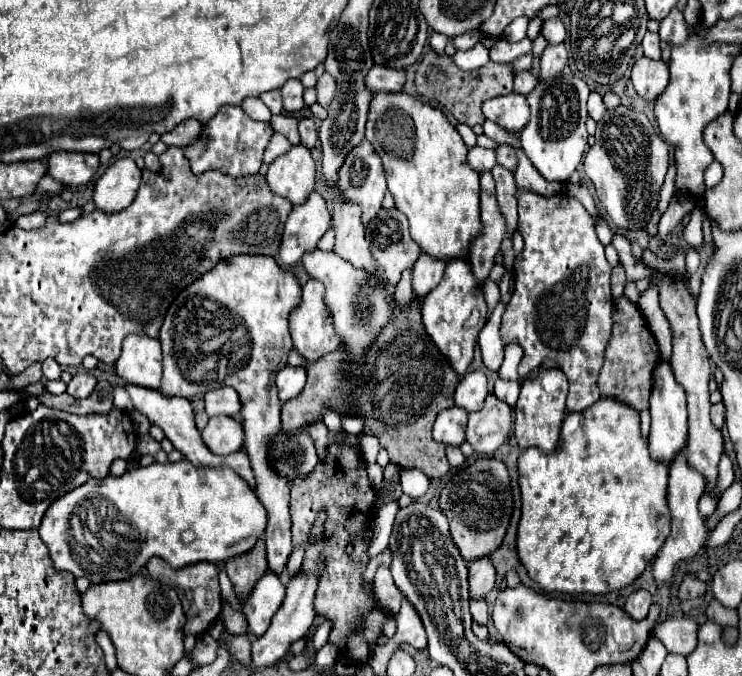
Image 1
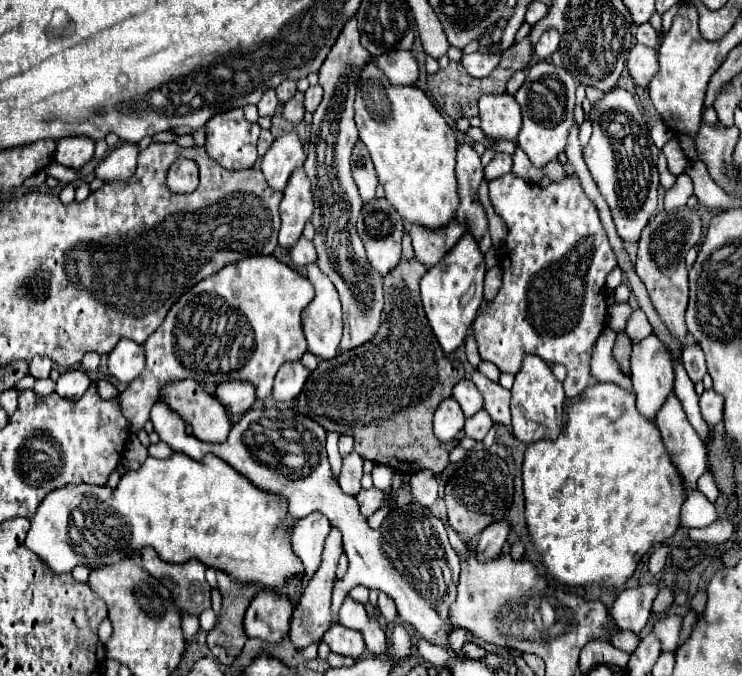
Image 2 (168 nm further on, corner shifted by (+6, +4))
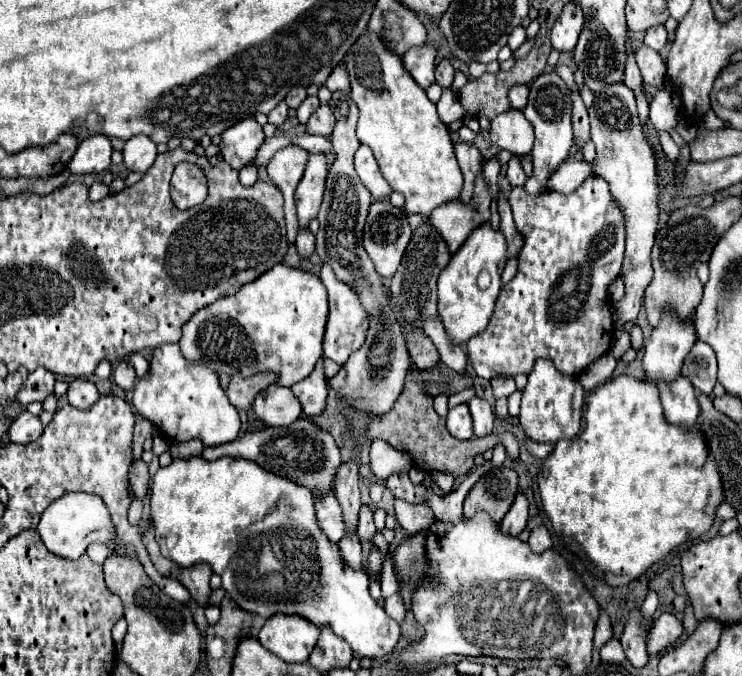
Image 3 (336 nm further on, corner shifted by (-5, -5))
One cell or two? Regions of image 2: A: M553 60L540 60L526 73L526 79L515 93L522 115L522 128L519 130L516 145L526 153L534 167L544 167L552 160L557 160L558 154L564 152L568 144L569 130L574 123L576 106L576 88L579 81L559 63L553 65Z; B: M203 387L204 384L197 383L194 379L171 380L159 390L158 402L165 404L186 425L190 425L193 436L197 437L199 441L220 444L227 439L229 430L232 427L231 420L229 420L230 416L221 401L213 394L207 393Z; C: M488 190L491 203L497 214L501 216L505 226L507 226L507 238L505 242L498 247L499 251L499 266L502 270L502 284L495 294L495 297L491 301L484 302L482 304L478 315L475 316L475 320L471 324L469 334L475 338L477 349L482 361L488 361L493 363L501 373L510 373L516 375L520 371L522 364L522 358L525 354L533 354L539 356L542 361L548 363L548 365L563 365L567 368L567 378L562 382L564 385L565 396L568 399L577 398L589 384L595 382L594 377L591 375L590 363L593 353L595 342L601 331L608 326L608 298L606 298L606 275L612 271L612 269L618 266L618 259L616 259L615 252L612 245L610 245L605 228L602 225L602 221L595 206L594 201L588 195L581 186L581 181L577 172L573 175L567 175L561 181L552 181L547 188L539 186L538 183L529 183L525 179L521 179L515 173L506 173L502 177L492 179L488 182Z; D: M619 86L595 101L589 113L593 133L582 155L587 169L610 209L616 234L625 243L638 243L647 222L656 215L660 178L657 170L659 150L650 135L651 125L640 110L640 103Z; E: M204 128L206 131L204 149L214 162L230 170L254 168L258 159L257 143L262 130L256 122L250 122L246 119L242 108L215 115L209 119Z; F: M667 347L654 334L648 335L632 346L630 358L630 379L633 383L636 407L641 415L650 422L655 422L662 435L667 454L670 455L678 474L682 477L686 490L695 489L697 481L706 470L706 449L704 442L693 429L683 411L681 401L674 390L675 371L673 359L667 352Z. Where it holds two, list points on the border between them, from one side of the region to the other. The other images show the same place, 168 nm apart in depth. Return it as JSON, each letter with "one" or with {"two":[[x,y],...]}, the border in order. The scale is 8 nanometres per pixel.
{"A":"one","B":"one","C":"one","D":"one","E":"one","F":{"two":[[672,391],[660,405],[654,421]]}}

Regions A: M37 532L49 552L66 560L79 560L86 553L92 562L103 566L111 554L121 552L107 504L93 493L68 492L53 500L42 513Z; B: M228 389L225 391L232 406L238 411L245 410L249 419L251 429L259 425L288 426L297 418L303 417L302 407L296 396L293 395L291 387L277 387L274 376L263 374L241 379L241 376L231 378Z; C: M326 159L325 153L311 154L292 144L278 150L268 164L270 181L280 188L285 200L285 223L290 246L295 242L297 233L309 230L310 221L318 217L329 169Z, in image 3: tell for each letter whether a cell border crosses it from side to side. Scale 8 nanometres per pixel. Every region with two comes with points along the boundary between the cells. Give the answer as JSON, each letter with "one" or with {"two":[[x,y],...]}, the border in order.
{"A":{"two":[[86,552],[86,549],[94,541],[113,545],[115,552]]},"B":{"two":[[274,382],[264,387],[251,400],[251,412],[262,423]]},"C":{"two":[[310,153],[299,182],[293,192],[294,216],[299,230]]}}

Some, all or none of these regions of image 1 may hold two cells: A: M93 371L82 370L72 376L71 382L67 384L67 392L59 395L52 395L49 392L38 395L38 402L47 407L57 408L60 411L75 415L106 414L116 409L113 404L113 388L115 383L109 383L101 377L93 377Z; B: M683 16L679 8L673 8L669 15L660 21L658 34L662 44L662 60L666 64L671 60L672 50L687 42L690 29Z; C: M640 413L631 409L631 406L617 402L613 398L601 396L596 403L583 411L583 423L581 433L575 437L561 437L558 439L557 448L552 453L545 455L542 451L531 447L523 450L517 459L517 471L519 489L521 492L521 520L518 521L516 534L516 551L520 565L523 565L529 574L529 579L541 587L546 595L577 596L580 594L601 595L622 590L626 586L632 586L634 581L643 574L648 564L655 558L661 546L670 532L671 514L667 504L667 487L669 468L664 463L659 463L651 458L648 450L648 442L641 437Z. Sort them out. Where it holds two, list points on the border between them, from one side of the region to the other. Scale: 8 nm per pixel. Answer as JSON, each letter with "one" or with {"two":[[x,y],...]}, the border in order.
{"A":{"two":[[99,377],[94,388],[84,397],[76,397],[66,393]]},"B":"one","C":"one"}

